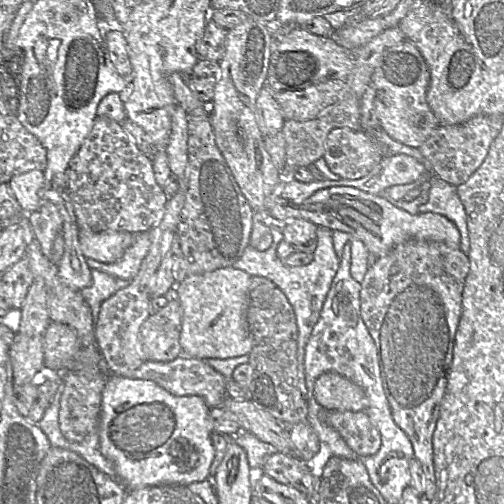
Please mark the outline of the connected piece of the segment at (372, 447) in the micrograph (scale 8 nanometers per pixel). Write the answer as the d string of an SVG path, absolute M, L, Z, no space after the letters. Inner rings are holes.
M326 410L324 421L340 434L356 454L371 456L380 449L380 433L366 412Z

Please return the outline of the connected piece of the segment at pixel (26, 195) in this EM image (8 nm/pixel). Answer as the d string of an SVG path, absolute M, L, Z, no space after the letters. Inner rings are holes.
M31 170L13 176L8 182L17 202L29 221L30 213L36 211L42 204L39 192L44 185L44 173L40 170Z

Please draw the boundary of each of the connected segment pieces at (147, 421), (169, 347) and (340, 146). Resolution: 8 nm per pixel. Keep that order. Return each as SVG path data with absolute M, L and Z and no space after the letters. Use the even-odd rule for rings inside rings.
M111 375L103 391L99 439L102 454L114 465L128 490L151 486L185 485L205 481L216 451L211 436L210 408L199 396L175 396L149 380Z
M177 298L151 314L142 324L140 340L146 361L170 362L182 355L180 334L183 309Z
M335 128L327 136L323 159L341 179L368 175L383 159L384 148L362 130Z

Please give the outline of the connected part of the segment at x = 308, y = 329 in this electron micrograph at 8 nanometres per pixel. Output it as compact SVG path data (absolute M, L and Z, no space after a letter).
M283 223L270 224L271 235L273 238L271 246L264 251L260 251L250 244L245 248L244 253L238 261L233 264L236 269L244 270L251 276L262 276L271 280L285 294L293 307L298 335L297 347L297 370L298 388L303 396L307 396L305 380L305 348L311 336L312 330L317 323L323 303L331 287L333 278L340 265L340 259L336 255L333 246L333 230L326 227L317 228L317 246L313 253L313 260L305 266L290 267L278 257L277 248L284 239L282 232Z

